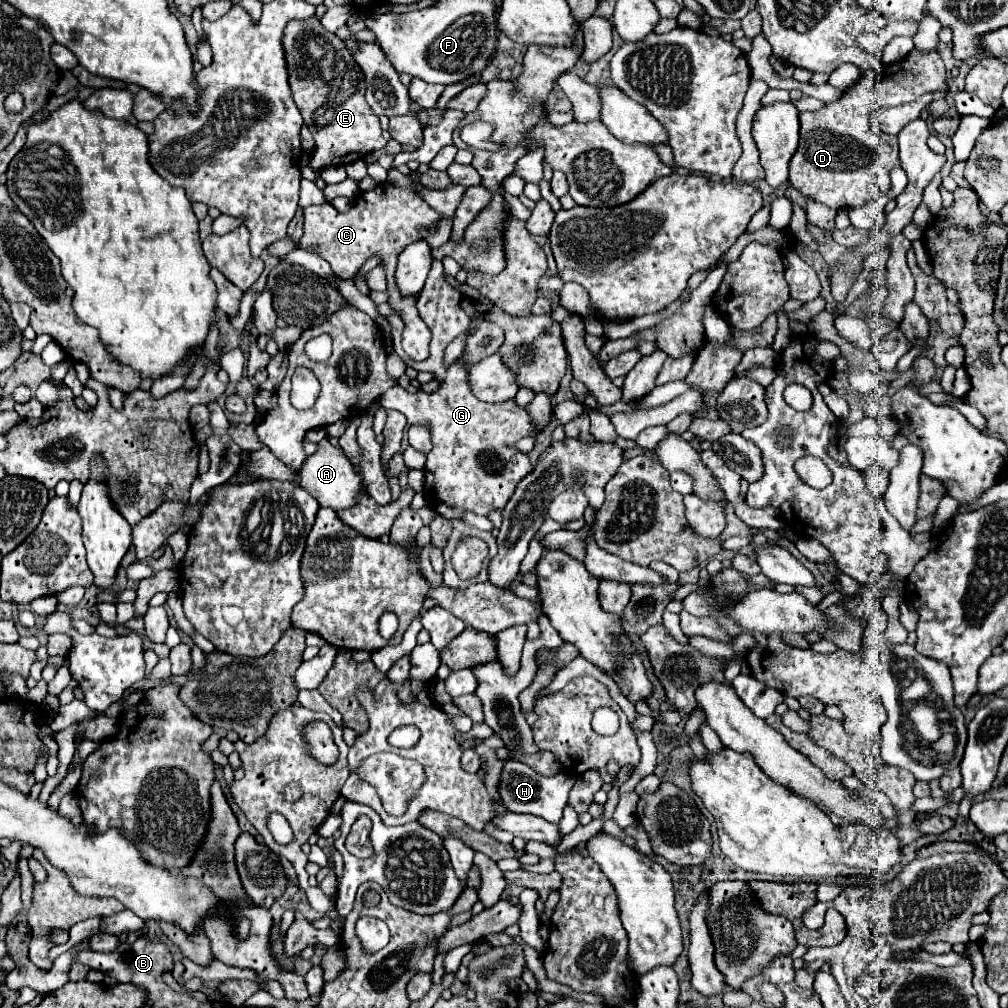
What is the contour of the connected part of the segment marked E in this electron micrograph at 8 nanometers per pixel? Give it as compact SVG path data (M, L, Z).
M314 18L296 20L286 26L286 60L290 72L290 88L304 122L314 136L314 152L310 166L322 170L326 166L348 166L366 158L370 152L384 148L380 120L364 100L366 84L360 66L350 58L342 40L324 30Z

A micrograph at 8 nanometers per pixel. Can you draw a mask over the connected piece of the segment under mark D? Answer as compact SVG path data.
M914 48L904 60L892 64L888 70L890 72L886 76L880 76L876 84L868 84L866 74L864 74L856 84L846 88L846 92L836 102L830 102L816 112L802 112L800 114L800 142L798 142L796 154L790 160L790 178L788 180L804 196L810 196L816 202L822 202L834 210L842 210L842 208L848 210L848 208L864 206L876 194L890 190L890 172L900 166L898 142L896 142L896 136L888 136L888 134L876 136L872 132L872 128L870 128L872 114L880 108L902 104L904 100L914 102L914 100L922 98L924 94L934 94L938 90L946 92L948 86L946 86L944 62L942 62L940 54L934 50L920 52Z

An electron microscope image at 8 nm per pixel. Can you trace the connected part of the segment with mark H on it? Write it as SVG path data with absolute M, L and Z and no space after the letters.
M514 758L504 760L504 768L500 774L500 786L498 786L498 794L504 802L504 806L510 812L526 812L526 814L534 814L540 818L546 818L548 822L558 824L562 818L562 810L568 802L568 792L574 786L576 778L572 774L560 772L556 776L542 776L536 770L532 770L530 766L526 766L524 762L518 762Z

